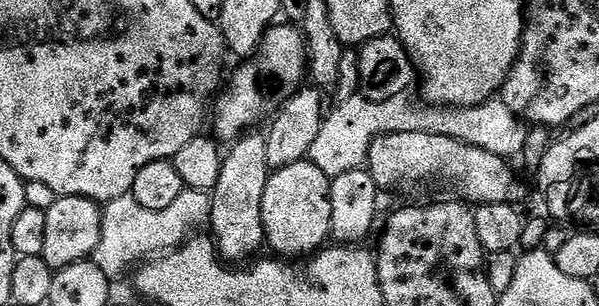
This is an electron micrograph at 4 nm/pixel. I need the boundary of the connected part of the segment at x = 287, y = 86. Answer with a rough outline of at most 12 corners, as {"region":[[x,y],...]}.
{"region":[[272,25],[218,95],[213,134],[227,144],[304,85],[302,29]]}

